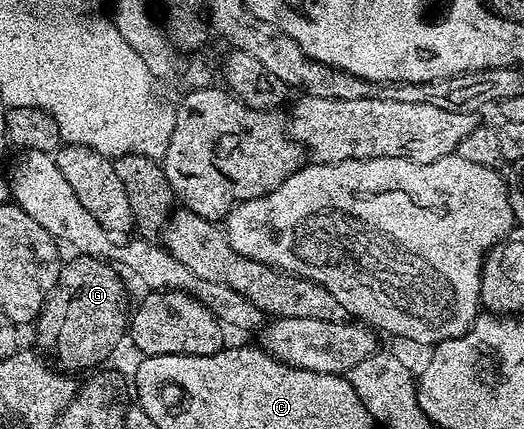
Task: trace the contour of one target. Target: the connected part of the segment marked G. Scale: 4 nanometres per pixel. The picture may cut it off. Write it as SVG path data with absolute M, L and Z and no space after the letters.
M73 255L62 264L57 286L43 303L35 322L36 348L55 363L58 370L96 370L108 362L105 360L120 347L121 340L126 340L125 285L120 275L112 264L100 257Z

